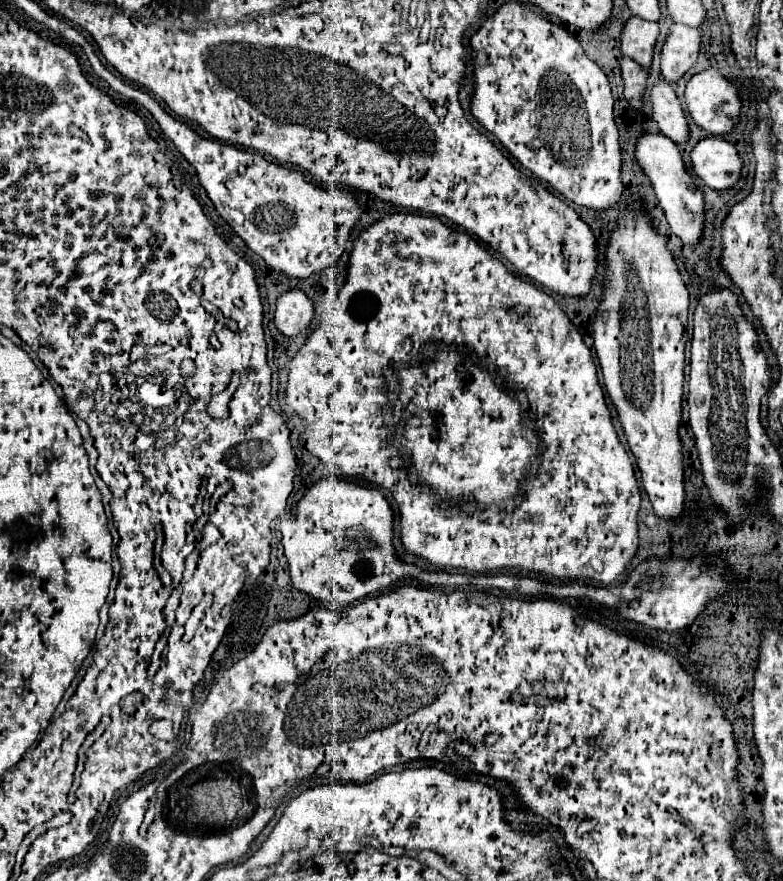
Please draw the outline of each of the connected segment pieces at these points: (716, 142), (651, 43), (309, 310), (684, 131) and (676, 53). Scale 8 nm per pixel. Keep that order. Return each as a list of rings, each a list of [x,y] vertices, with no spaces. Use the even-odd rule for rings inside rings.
[[[723,137],[701,139],[691,151],[691,161],[695,175],[701,177],[711,189],[733,187],[743,169],[737,149]]]
[[[631,17],[621,35],[621,53],[631,57],[643,67],[651,67],[653,61],[653,49],[659,37],[659,25],[645,21],[641,17]]]
[[[287,291],[277,299],[275,325],[285,337],[295,337],[309,327],[315,317],[315,305],[303,291]]]
[[[659,81],[653,87],[653,119],[657,121],[663,135],[677,145],[689,137],[689,125],[683,113],[683,105],[667,81]]]
[[[673,25],[663,47],[661,71],[667,81],[679,81],[697,63],[701,45],[701,33],[695,27]]]

